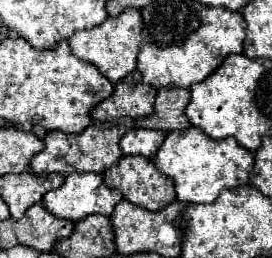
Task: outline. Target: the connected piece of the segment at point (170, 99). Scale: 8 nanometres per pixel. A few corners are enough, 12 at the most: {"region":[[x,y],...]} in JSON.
{"region":[[157,89],[155,111],[135,127],[173,131],[189,127],[187,89]]}

